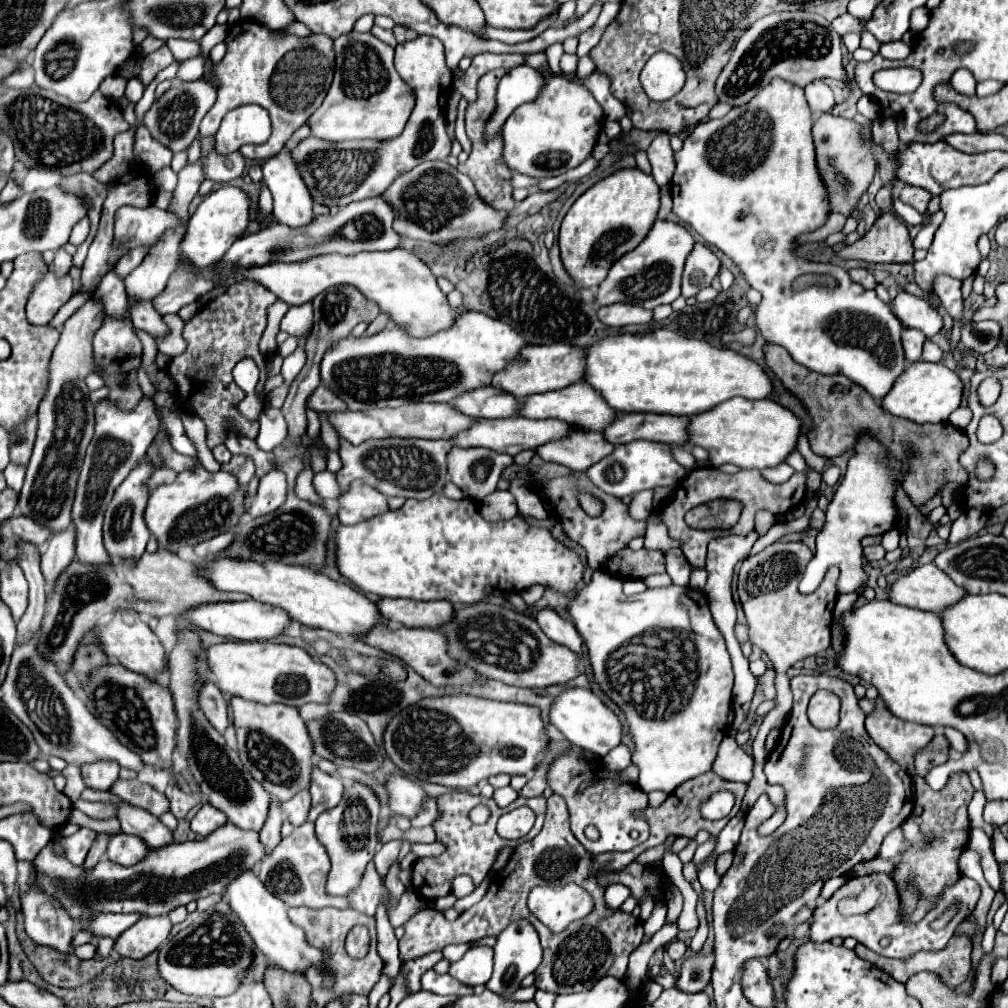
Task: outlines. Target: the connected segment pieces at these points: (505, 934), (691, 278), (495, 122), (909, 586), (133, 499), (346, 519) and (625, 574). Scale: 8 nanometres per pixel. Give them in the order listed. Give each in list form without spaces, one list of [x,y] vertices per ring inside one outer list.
[[[516,920],[510,922],[498,936],[496,936],[496,944],[494,944],[494,974],[488,980],[486,988],[492,992],[512,992],[520,986],[520,980],[528,974],[532,974],[542,962],[542,946],[540,946],[540,938],[534,930],[534,926],[530,926],[530,922],[526,920]]]
[[[696,244],[686,258],[686,266],[682,272],[682,296],[696,296],[702,288],[708,288],[716,272],[720,270],[720,260],[716,254],[704,246]]]
[[[522,64],[514,66],[498,82],[496,108],[484,126],[484,140],[494,138],[506,118],[524,102],[532,102],[538,96],[538,88],[544,85],[544,77],[534,68]]]
[[[924,564],[900,576],[890,588],[890,600],[900,606],[940,612],[960,602],[968,592],[960,590],[938,566]]]
[[[142,460],[138,464],[136,470],[132,470],[132,474],[118,486],[108,510],[106,510],[106,516],[104,516],[104,546],[108,550],[108,554],[116,560],[128,560],[128,562],[138,562],[140,556],[146,552],[146,544],[150,540],[150,532],[144,524],[144,506],[148,502],[148,490],[144,488],[144,482],[150,474],[154,472],[154,468]]]
[[[354,482],[348,492],[342,492],[338,502],[340,502],[338,520],[348,526],[374,518],[376,514],[388,512],[386,496],[362,482]]]
[[[624,546],[618,554],[608,558],[602,566],[604,572],[608,574],[618,574],[620,578],[634,578],[642,580],[650,574],[660,574],[664,572],[664,554],[660,550],[630,550]]]

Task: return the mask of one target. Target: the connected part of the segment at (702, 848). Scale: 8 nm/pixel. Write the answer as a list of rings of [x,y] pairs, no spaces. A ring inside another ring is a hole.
[[[710,836],[710,838],[708,838],[704,844],[700,844],[700,846],[696,848],[696,854],[694,854],[694,862],[696,862],[696,864],[698,864],[700,860],[704,860],[704,858],[706,858],[706,856],[708,856],[708,854],[714,850],[716,840],[718,840],[716,836]]]

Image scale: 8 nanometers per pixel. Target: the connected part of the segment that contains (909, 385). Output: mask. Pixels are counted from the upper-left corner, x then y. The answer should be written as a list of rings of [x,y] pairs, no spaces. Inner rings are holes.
[[[914,362],[910,364],[904,374],[898,376],[896,384],[892,386],[892,390],[888,392],[888,396],[882,400],[882,408],[888,410],[894,416],[912,420],[916,424],[940,424],[946,422],[948,416],[960,406],[962,400],[962,380],[956,372],[948,370],[942,362],[932,364],[932,362]]]

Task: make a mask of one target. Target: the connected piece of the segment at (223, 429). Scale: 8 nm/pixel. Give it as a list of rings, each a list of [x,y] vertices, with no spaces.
[[[254,282],[232,284],[224,294],[210,300],[192,320],[184,326],[186,350],[168,364],[168,374],[176,384],[178,402],[186,412],[196,414],[206,424],[206,444],[212,450],[224,444],[230,432],[238,436],[256,440],[258,420],[248,420],[236,406],[244,400],[244,392],[232,380],[232,368],[242,358],[252,358],[260,368],[260,382],[256,386],[258,394],[264,392],[266,384],[266,362],[268,358],[260,352],[260,338],[266,330],[268,306],[276,302],[276,294],[268,292],[264,286]]]

